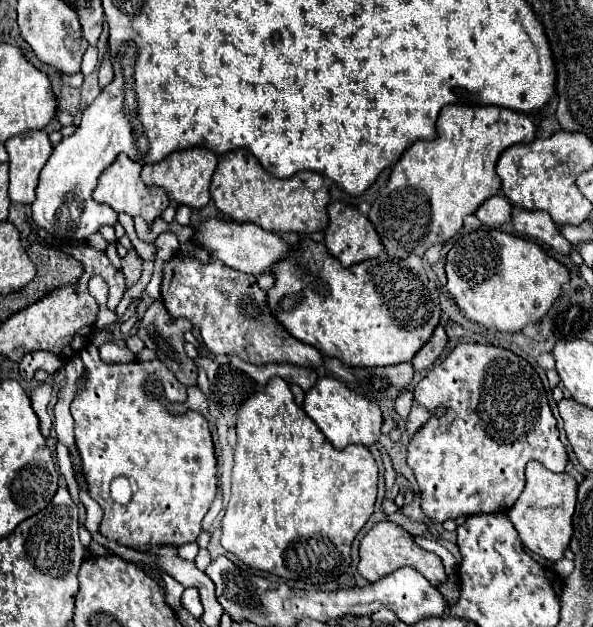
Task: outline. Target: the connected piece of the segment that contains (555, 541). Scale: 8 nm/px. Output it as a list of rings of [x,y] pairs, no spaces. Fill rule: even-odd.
[[[532,460],[526,466],[526,486],[514,506],[508,510],[508,518],[514,524],[520,540],[532,552],[544,556],[546,560],[564,558],[564,550],[572,538],[572,514],[576,506],[576,480],[570,474],[556,474],[546,470],[540,462]]]

